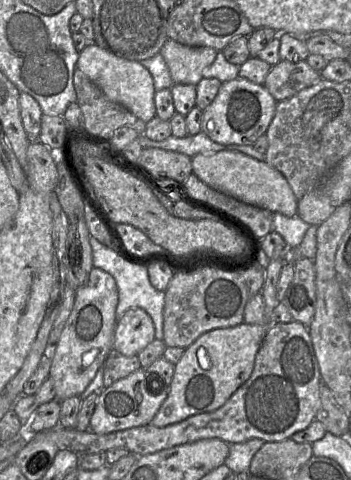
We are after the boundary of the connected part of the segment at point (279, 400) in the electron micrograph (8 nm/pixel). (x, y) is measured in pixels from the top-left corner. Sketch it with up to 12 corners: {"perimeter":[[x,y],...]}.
{"perimeter":[[268,326],[250,377],[215,411],[165,427],[45,433],[79,456],[208,438],[278,442],[315,420],[308,327]]}

